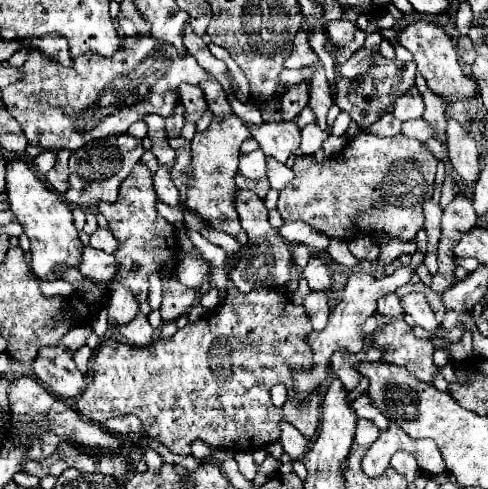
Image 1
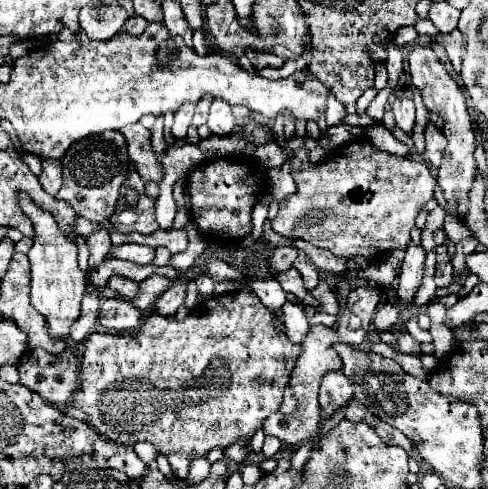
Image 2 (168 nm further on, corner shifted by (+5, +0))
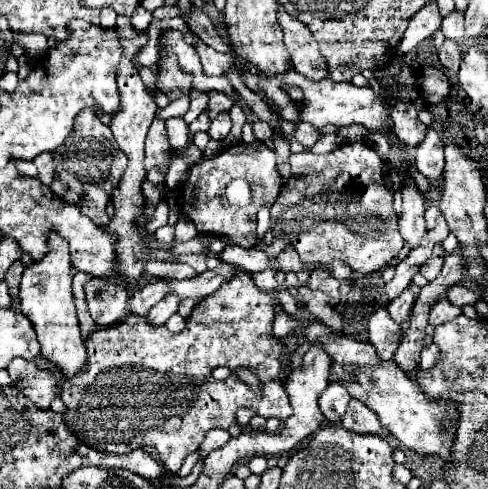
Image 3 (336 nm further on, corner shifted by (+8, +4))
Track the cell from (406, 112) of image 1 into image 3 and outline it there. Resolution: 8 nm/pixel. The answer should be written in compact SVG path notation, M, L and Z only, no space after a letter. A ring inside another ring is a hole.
M400 101L392 109L392 119L394 119L394 133L398 135L398 139L408 147L418 147L428 127L418 119L416 107L412 103Z

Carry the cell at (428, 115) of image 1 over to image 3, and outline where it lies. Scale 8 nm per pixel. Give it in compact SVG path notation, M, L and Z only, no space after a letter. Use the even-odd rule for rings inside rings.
M428 129L426 139L416 147L416 169L430 181L440 179L444 173L444 145L434 129Z

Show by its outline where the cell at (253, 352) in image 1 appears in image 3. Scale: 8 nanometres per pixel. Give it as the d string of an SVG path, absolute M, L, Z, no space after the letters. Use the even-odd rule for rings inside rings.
M238 271L232 281L226 281L216 293L196 303L194 311L186 319L184 331L180 333L170 333L164 325L154 327L146 321L146 317L134 313L128 313L120 325L94 331L86 343L88 371L66 381L60 391L60 399L68 407L64 413L68 429L78 437L80 443L96 451L130 453L150 445L158 451L164 467L172 473L178 473L184 459L200 447L206 433L210 429L228 429L236 421L236 411L240 407L248 407L266 419L288 419L292 415L292 407L278 379L282 367L280 353L284 351L284 345L270 335L276 305L276 293L258 289L246 271ZM240 365L260 375L264 385L262 395L238 379L236 369ZM216 367L230 367L230 377L226 381L210 381L210 373Z

